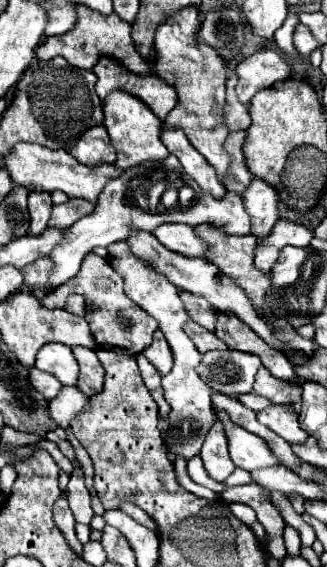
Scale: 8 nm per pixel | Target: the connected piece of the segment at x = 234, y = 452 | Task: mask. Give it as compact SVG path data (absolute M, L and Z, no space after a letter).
M217 414L217 418L225 424L225 434L229 440L229 454L237 468L253 472L261 468L281 466L279 458L273 454L273 450L263 438L253 436L251 432L237 428L235 424L229 424L229 420L225 420L225 414Z

